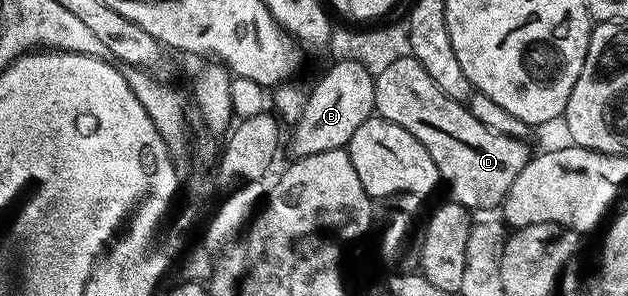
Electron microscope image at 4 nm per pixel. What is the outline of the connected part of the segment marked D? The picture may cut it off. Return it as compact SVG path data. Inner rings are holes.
M413 56L393 61L376 75L374 108L381 117L395 122L428 148L428 156L432 156L444 186L460 205L470 210L501 207L512 180L532 157L523 139L510 138L486 127L463 103L444 96Z

